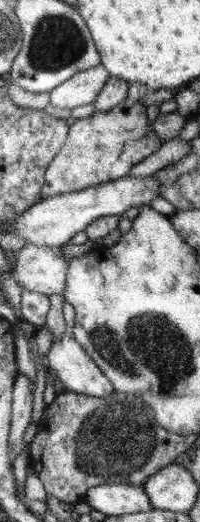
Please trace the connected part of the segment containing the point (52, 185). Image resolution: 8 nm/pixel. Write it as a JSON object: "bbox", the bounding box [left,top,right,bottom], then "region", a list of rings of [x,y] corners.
{"bbox":[40,97,163,199],"region":[[[126,97],[110,110],[95,111],[91,116],[76,119],[74,124],[69,126],[68,136],[62,149],[54,156],[46,169],[40,197],[45,199],[54,195],[81,191],[88,187],[112,182],[114,179],[128,177],[130,169],[153,152],[160,150],[162,143],[163,141],[158,138],[153,124],[148,119],[144,103],[140,100],[133,101],[132,98]]]}

